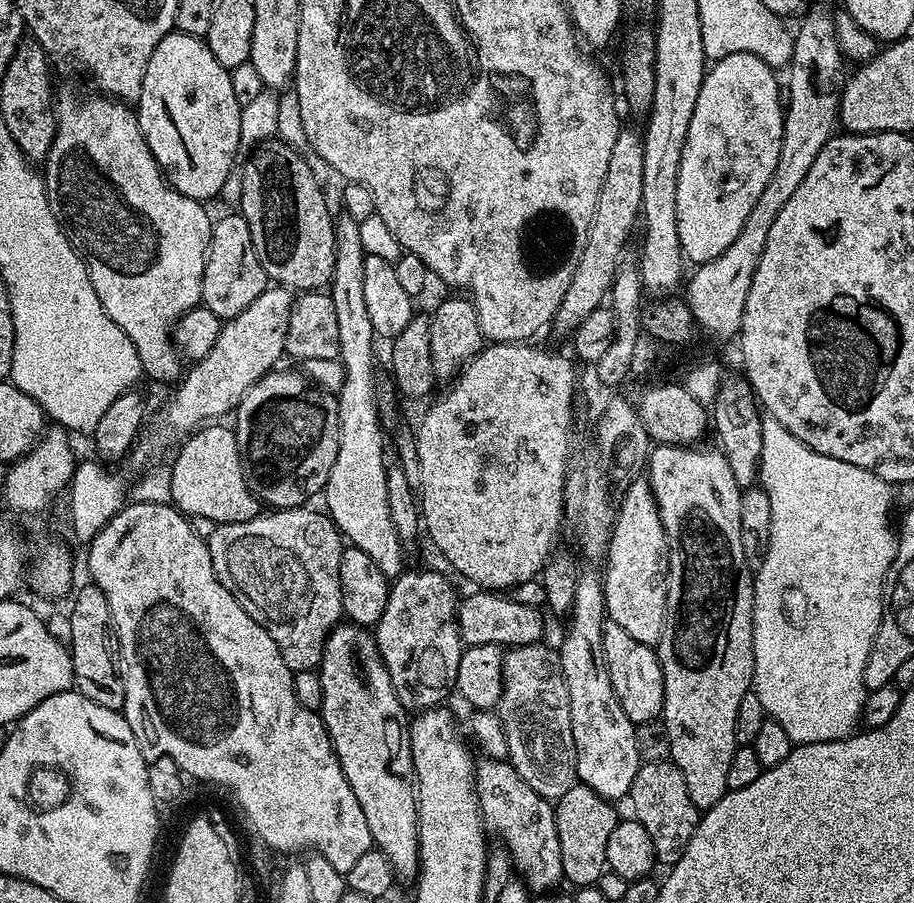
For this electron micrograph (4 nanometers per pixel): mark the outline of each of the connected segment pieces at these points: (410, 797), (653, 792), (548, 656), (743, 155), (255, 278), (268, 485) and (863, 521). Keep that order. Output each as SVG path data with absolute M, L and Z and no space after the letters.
M341 622L333 628L328 636L328 641L324 643L324 653L320 659L319 666L320 681L322 682L322 706L319 713L324 717L324 725L328 731L328 737L332 743L333 750L336 751L338 762L342 766L342 774L346 774L346 782L350 782L350 790L354 790L354 798L358 798L358 806L362 806L362 814L366 814L366 826L370 826L373 845L383 852L385 858L390 862L393 877L397 881L415 881L420 874L420 823L418 822L418 810L416 809L416 771L412 761L412 743L408 737L409 725L404 724L406 709L398 698L394 686L390 682L390 674L380 657L380 651L376 645L376 637L367 628L361 628L359 624L351 622Z
M671 759L641 763L638 774L632 783L630 801L634 811L634 819L646 826L646 834L650 834L650 842L654 842L656 859L661 865L671 866L682 858L694 830L700 825L701 809L690 802L690 793L686 791L686 778L682 778L682 770L673 764Z
M527 644L505 651L504 689L498 715L506 734L508 760L539 796L555 802L578 781L574 730L570 726L570 694L562 674L560 653L546 645Z
M749 52L726 54L721 60L715 61L705 71L702 90L698 90L698 103L694 105L694 118L690 118L690 130L686 130L686 146L682 150L682 166L678 170L678 238L680 247L684 249L685 257L693 260L693 265L699 266L718 258L734 238L738 238L738 230L742 230L742 222L754 210L754 202L758 202L762 190L766 190L766 182L774 174L774 166L778 166L778 150L782 150L782 130L784 129L785 105L782 103L782 84L776 81L777 73L765 60Z
M239 214L224 216L212 225L212 237L208 247L208 257L204 263L202 274L203 307L211 310L221 322L234 318L258 298L270 281L262 270L262 262L258 262L258 254L254 250L254 238L250 238L250 226L246 226L246 218Z
M303 371L267 372L241 398L240 405L234 410L236 424L236 445L240 461L244 467L246 486L255 494L261 505L272 510L299 508L307 505L311 496L319 497L330 478L334 458L338 458L340 441L340 419L338 410L340 401L331 392L313 384Z
M765 418L762 422L762 458L760 459L759 483L764 493L770 498L770 550L762 566L755 569L752 582L752 682L754 690L761 700L765 713L777 720L790 734L793 745L817 744L831 740L844 740L857 731L864 714L864 671L868 655L872 653L872 643L880 629L884 617L884 579L888 576L890 566L896 557L898 536L888 529L888 515L892 512L893 485L888 481L862 470L862 466L850 466L850 462L838 462L826 454L810 450L786 426L777 420Z

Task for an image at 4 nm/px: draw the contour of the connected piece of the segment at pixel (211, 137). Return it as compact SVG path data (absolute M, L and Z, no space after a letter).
M175 30L169 32L154 54L150 54L150 66L146 66L146 78L142 78L142 94L138 101L140 129L164 171L164 179L174 190L201 202L219 197L226 178L233 172L236 152L240 146L240 109L242 105L234 98L230 87L230 71L224 68L214 54L210 54L207 43L201 37L191 36Z

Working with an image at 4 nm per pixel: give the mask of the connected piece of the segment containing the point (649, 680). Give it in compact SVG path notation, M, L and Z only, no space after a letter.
M611 622L605 623L602 634L602 650L604 651L604 665L608 667L610 682L616 691L618 702L622 710L626 710L626 718L638 725L647 720L655 720L664 710L664 675L660 669L660 657L655 647L638 642L638 638L630 638L622 626Z

